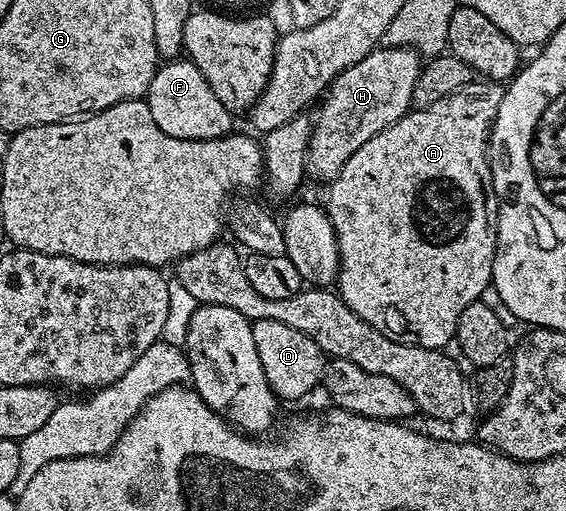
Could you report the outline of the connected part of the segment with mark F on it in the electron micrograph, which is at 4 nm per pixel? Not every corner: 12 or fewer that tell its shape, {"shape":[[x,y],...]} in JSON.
{"shape":[[189,58],[155,72],[144,101],[175,139],[222,139],[232,112]]}

